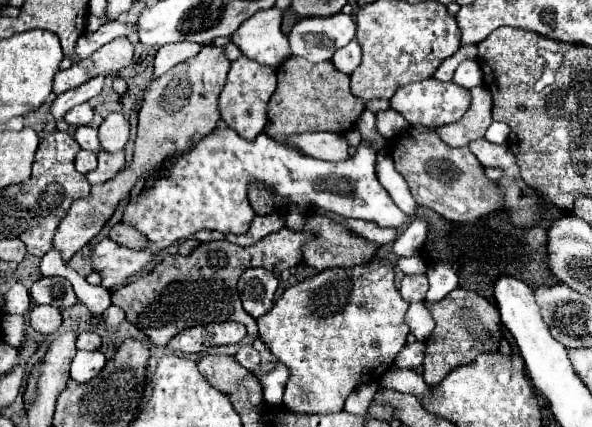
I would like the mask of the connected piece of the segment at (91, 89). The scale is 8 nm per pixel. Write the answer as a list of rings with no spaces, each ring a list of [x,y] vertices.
[[[100,74],[98,78],[92,78],[90,82],[78,86],[78,88],[74,88],[74,90],[68,90],[68,92],[60,94],[60,96],[54,100],[54,104],[52,104],[52,114],[54,114],[54,118],[56,118],[56,120],[62,120],[64,114],[66,114],[70,108],[74,108],[76,104],[88,102],[88,98],[100,94],[102,84],[104,84],[106,78],[108,78],[108,74]]]

